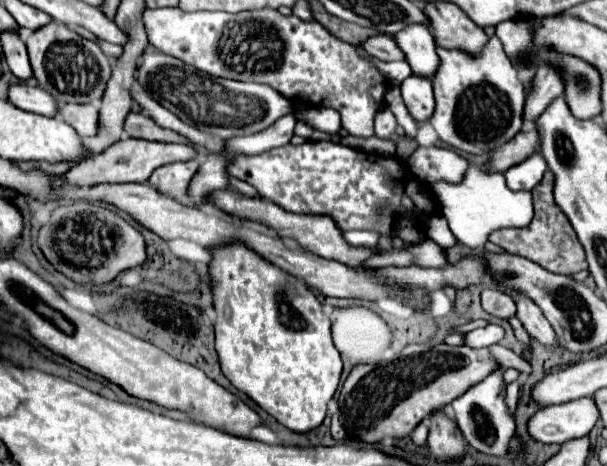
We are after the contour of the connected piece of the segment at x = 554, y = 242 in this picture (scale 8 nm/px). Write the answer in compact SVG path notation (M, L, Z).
M548 170L542 182L532 190L534 196L534 220L526 228L500 228L490 234L490 242L502 246L506 252L524 256L542 268L556 274L574 274L584 270L584 248L576 238L574 228L570 226L564 212L554 204L554 174Z

